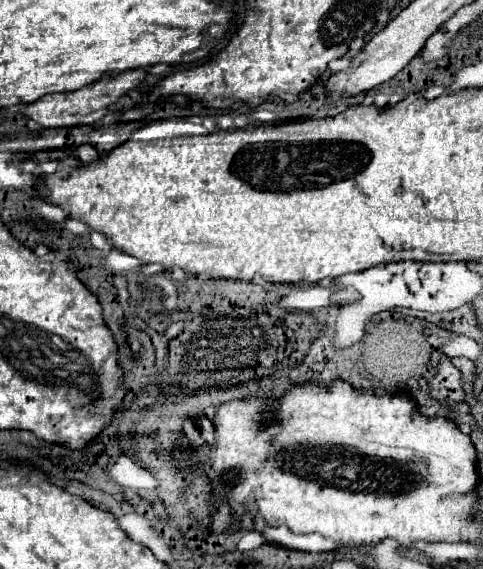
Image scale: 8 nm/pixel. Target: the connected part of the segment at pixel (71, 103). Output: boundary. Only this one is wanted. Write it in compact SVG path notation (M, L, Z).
M134 69L134 71L126 71L122 75L116 77L104 77L88 87L82 87L80 91L72 91L72 93L56 93L56 95L44 95L44 99L38 99L34 103L30 103L24 111L26 117L34 119L36 123L40 123L42 127L72 127L76 125L82 117L108 107L112 103L116 103L122 95L126 95L130 89L134 89L136 85L140 85L146 79L146 71L144 69Z

